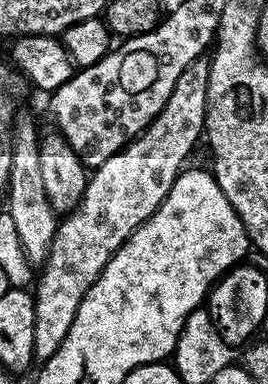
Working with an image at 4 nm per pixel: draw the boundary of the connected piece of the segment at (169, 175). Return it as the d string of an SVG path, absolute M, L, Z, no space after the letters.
M204 55L192 60L186 67L186 71L182 71L182 75L178 75L178 83L174 87L170 99L166 99L163 111L148 124L148 128L136 140L129 141L124 148L119 149L114 155L110 155L110 159L106 159L106 163L95 166L94 172L89 176L88 186L84 192L84 198L80 200L80 206L57 224L56 234L52 240L52 250L49 251L48 259L42 266L44 274L41 277L39 274L34 285L36 299L34 351L37 362L48 361L54 355L54 351L58 351L58 347L62 347L86 291L90 291L90 287L99 279L108 260L127 243L133 231L139 225L143 225L146 218L164 202L170 187L185 168L184 160L187 159L188 152L199 141L201 144L204 137L204 116L206 115L206 87L210 79L208 63L209 58Z

